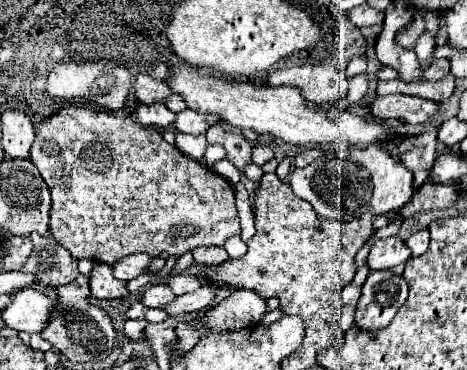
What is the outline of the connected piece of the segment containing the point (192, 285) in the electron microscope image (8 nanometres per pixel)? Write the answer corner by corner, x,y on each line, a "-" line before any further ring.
173,274
169,276
169,280
165,280
165,284
173,290
173,294
187,294
187,292
195,292
201,282
197,276
189,276
189,274

